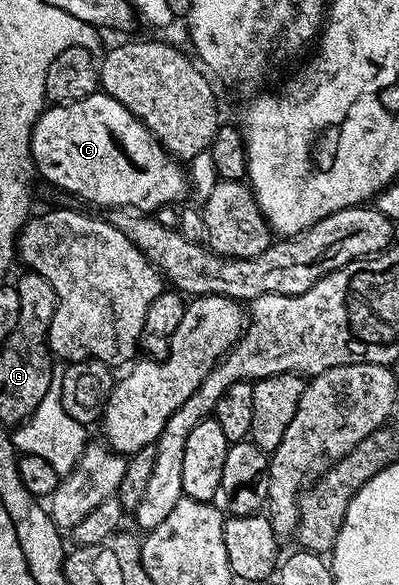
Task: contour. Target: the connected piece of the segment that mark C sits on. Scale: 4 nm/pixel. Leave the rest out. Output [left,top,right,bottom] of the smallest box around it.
[29,92,190,212]

